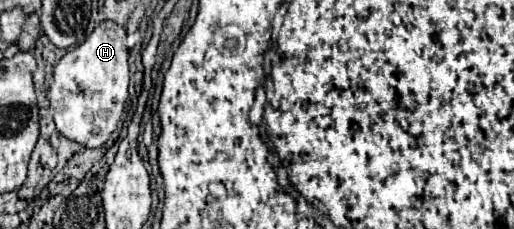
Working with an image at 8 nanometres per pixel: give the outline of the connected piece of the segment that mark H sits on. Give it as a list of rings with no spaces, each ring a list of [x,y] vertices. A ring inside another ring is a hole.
[[[104,21],[84,43],[68,51],[54,69],[54,81],[48,95],[56,129],[84,147],[102,147],[118,125],[128,99],[128,83],[126,29],[118,23]]]

